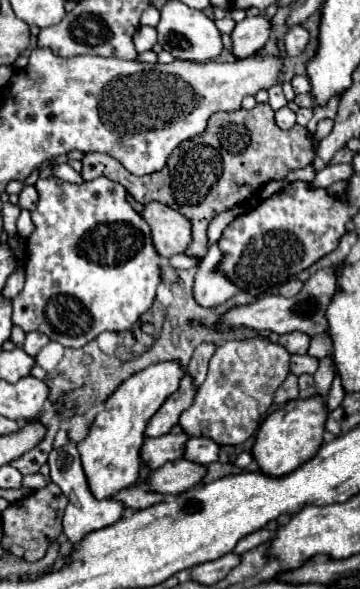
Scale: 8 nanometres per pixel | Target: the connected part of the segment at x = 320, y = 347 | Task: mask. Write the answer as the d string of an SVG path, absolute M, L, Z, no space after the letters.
M324 332L324 334L316 334L316 338L312 338L312 342L310 342L310 350L308 350L308 354L310 356L314 356L314 358L326 358L326 356L330 356L334 352L334 348L332 348L332 340L330 340L330 336L328 336L328 332Z

